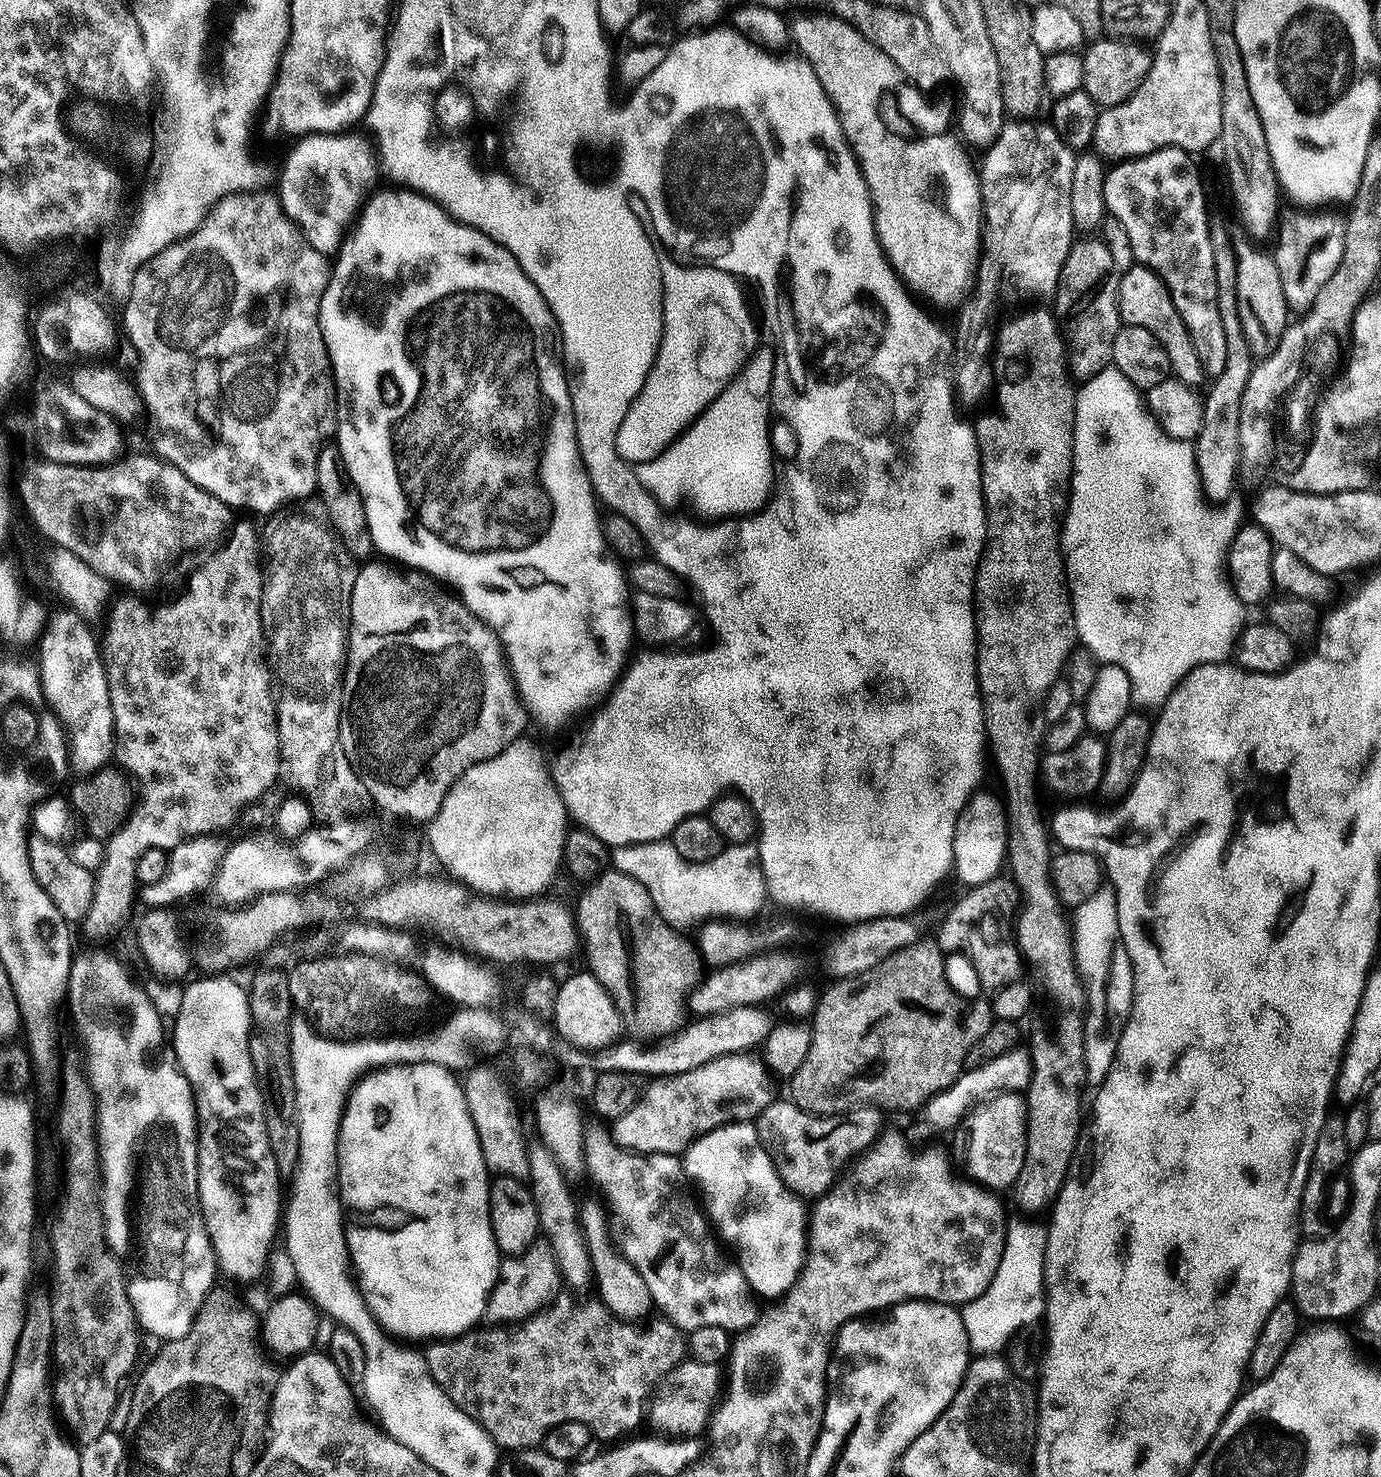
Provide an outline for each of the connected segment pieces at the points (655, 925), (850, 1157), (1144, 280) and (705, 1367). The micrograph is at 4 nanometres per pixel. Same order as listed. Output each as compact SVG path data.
M604 870L589 883L588 889L574 904L574 919L582 937L583 947L588 947L588 960L592 963L591 975L604 989L615 993L616 979L620 972L608 964L608 952L620 952L624 944L620 940L608 940L611 928L628 928L628 940L632 943L632 984L636 987L636 1001L619 997L621 1017L632 1016L632 1028L637 1037L667 1038L677 1031L678 1024L671 1019L685 1007L689 992L702 979L702 962L697 949L679 936L673 925L667 924L654 906L646 886L634 878L615 870Z
M776 1098L766 1106L766 1110L760 1112L754 1123L760 1145L764 1147L766 1154L770 1154L784 1185L801 1198L809 1198L808 1196L819 1198L832 1189L841 1173L855 1161L861 1152L872 1147L872 1143L882 1131L880 1115L882 1112L879 1107L856 1106L847 1114L815 1116L813 1112L803 1112L800 1107L792 1103L791 1099Z
M1135 263L1122 273L1118 290L1118 306L1124 324L1142 326L1142 330L1150 330L1150 334L1154 334L1154 338L1162 342L1162 350L1166 350L1166 358L1170 358L1172 376L1175 379L1195 389L1199 389L1205 383L1202 362L1198 362L1198 354L1194 350L1194 342L1186 330L1184 319L1178 314L1168 287L1154 269Z
M689 1359L689 1360L684 1360L681 1361L680 1364L675 1366L675 1368L670 1371L667 1376L665 1376L664 1380L657 1380L653 1381L653 1387L654 1387L654 1393L658 1394L650 1403L646 1412L646 1420L647 1423L650 1422L651 1428L653 1431L656 1431L657 1433L660 1433L661 1435L669 1435L673 1438L686 1438L689 1436L696 1436L699 1435L699 1431L702 1432L706 1427L708 1421L711 1419L712 1413L715 1411L715 1406L717 1402L719 1401L719 1398L721 1397L722 1394L722 1388L720 1392L720 1371L721 1369L719 1368L719 1365L712 1364L712 1363L700 1363L697 1360L694 1359Z

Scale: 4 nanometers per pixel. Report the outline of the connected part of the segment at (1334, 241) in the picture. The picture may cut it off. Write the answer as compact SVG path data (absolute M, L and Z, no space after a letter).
M1300 206L1289 207L1281 211L1278 216L1278 223L1274 229L1274 259L1278 266L1278 278L1282 278L1282 294L1286 294L1286 302L1293 313L1303 314L1318 298L1318 290L1326 286L1330 274L1338 270L1338 262L1342 262L1342 250L1344 249L1344 222L1343 215L1335 216L1332 210L1305 210Z

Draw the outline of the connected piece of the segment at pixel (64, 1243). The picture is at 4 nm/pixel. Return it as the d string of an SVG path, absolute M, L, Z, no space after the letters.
M83 1071L68 1072L65 1076L63 1073L62 1084L63 1080L64 1089L60 1092L60 1109L56 1112L56 1132L60 1135L61 1146L64 1147L64 1189L60 1192L60 1205L56 1208L56 1221L52 1224L52 1288L50 1287L50 1299L52 1301L52 1367L54 1375L51 1377L50 1383L54 1408L63 1427L81 1445L86 1445L94 1442L94 1438L98 1438L103 1432L109 1431L110 1425L113 1423L116 1406L122 1400L120 1387L123 1386L124 1379L128 1375L130 1375L129 1377L133 1375L132 1367L135 1366L136 1359L140 1356L142 1329L132 1309L132 1299L128 1297L128 1280L126 1275L124 1276L123 1266L120 1265L123 1263L112 1253L111 1248L108 1247L108 1239L104 1237L104 1215L100 1212L100 1193L98 1191L100 1157L96 1151L96 1093L92 1091Z

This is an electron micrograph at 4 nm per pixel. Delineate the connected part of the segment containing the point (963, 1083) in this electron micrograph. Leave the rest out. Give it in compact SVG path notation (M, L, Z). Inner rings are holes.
M1017 1046L1006 1054L998 1054L998 1058L993 1058L991 1062L969 1068L961 1072L949 1088L928 1099L922 1109L924 1120L932 1128L952 1128L959 1120L961 1123L977 1104L1001 1092L1023 1093L1032 1077L1033 1067L1031 1051L1027 1047Z

